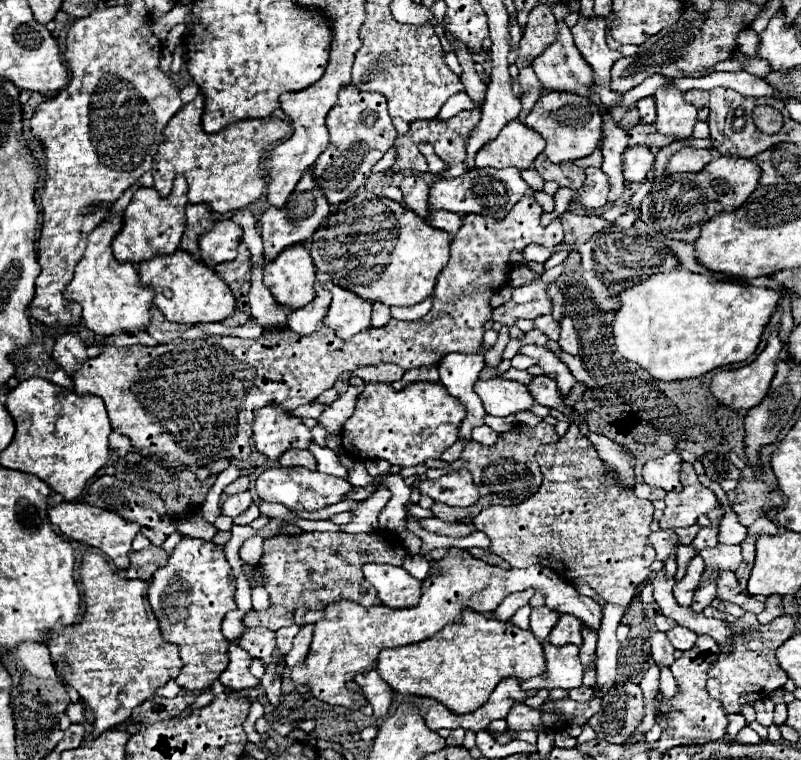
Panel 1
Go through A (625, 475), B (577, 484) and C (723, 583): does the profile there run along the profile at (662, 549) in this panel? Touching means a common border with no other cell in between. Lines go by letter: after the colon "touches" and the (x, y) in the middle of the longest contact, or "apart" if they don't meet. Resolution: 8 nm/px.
A: apart
B: touches (651, 545)
C: apart

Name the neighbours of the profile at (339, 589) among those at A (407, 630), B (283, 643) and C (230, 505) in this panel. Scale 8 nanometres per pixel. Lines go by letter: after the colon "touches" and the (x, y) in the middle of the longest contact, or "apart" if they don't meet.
A: touches (351, 601)
B: touches (284, 626)
C: apart

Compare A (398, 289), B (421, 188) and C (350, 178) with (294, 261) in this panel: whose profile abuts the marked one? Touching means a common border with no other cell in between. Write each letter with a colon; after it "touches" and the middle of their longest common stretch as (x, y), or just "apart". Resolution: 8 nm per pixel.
A: touches (312, 257)
B: apart
C: apart

